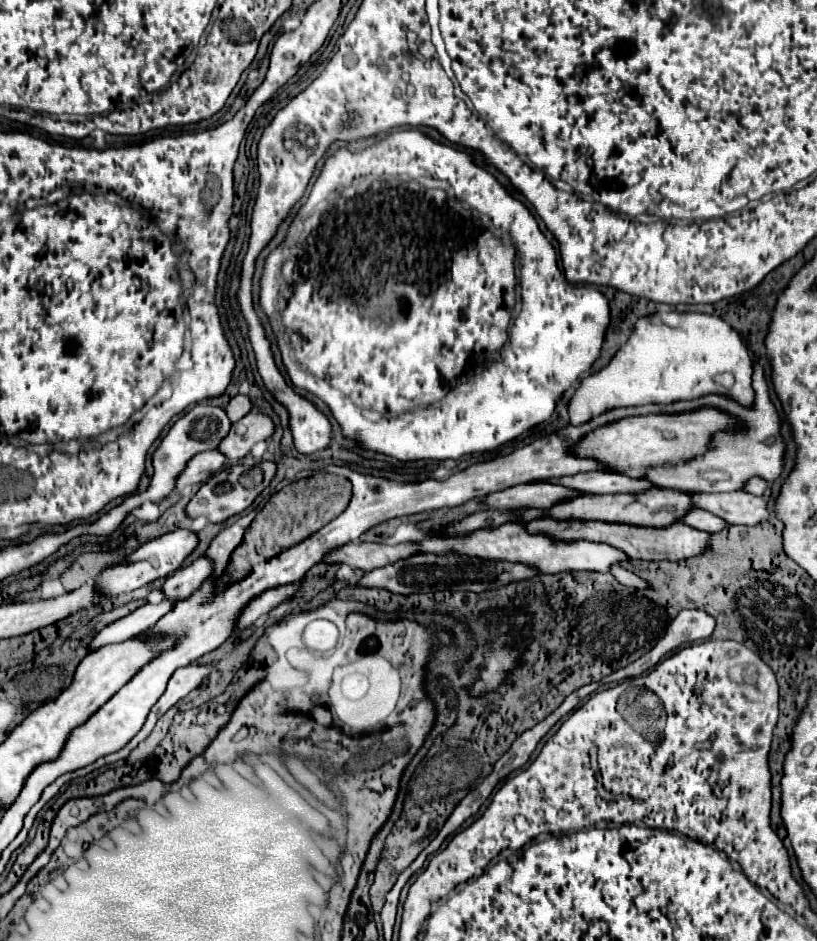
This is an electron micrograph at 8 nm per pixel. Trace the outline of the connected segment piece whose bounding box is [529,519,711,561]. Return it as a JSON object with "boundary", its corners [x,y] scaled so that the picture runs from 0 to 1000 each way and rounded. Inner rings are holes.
{"boundary":[[[655,552],[647,556],[647,566],[677,566],[677,571],[692,571],[692,575],[716,573],[723,577],[743,577],[765,586],[772,594],[785,594],[785,596],[836,596],[863,588],[863,583],[870,583],[870,569],[848,562],[838,556],[826,556],[816,562],[797,562],[797,560],[775,560],[758,556],[736,556],[736,554]]]}

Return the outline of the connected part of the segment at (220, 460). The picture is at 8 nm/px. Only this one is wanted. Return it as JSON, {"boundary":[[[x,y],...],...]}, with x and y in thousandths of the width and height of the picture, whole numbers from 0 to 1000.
{"boundary":[[[266,477],[241,481],[241,486],[236,486],[231,490],[229,498],[222,503],[222,507],[217,511],[217,520],[222,522],[226,515],[251,513],[261,503],[268,503],[271,498],[275,498],[275,494],[278,494],[278,486],[271,484],[271,479],[266,479]]]}

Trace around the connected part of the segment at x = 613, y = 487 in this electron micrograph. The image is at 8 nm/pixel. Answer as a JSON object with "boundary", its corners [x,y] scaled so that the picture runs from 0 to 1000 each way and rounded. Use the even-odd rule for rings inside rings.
{"boundary":[[[721,501],[721,503],[704,503],[684,509],[672,509],[667,513],[674,515],[692,515],[694,520],[706,520],[723,526],[738,526],[738,524],[780,524],[787,520],[794,520],[794,511],[780,511],[770,509],[758,503],[743,503],[743,501]]]}

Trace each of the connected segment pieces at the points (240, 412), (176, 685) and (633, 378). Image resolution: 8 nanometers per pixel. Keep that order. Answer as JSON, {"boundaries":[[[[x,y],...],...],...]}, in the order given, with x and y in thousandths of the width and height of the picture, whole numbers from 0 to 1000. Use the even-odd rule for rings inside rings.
{"boundaries":[[[[290,420],[290,422],[285,422],[283,426],[280,426],[280,430],[278,430],[278,441],[280,441],[280,445],[288,450],[288,447],[293,447],[295,443],[300,443],[305,437],[310,435],[310,428],[307,428],[307,424],[302,422],[302,420]]],[[[261,705],[258,707],[229,707],[229,709],[222,709],[222,711],[217,711],[212,717],[209,717],[209,722],[207,722],[207,728],[204,728],[204,734],[197,739],[197,743],[187,749],[187,753],[185,753],[185,758],[182,758],[182,762],[180,762],[180,766],[177,766],[177,770],[175,770],[175,775],[160,785],[160,790],[155,790],[151,796],[146,796],[146,798],[141,798],[141,800],[136,800],[136,802],[131,802],[131,804],[124,804],[121,809],[116,809],[116,811],[111,811],[111,813],[106,813],[106,815],[102,815],[102,817],[94,817],[94,819],[87,819],[87,821],[80,821],[80,824],[75,824],[67,832],[62,832],[55,841],[53,841],[53,845],[50,845],[50,849],[45,851],[45,855],[35,862],[35,866],[31,868],[31,877],[28,877],[28,881],[23,883],[23,887],[21,887],[21,892],[11,898],[11,902],[6,902],[6,906],[4,906],[4,911],[1,913],[9,913],[11,909],[16,909],[13,904],[18,904],[18,900],[23,900],[28,894],[31,894],[31,889],[33,889],[33,885],[35,885],[35,881],[38,881],[38,877],[40,877],[40,870],[43,870],[43,866],[50,862],[50,858],[60,851],[60,849],[65,849],[67,845],[70,845],[70,841],[75,838],[75,834],[80,834],[80,832],[84,832],[87,828],[94,828],[94,826],[104,826],[104,824],[109,824],[111,819],[116,819],[116,817],[121,817],[121,815],[126,815],[126,813],[133,813],[133,811],[141,811],[141,809],[146,809],[146,807],[153,807],[185,777],[187,777],[187,773],[190,773],[190,768],[195,766],[195,762],[207,753],[207,751],[212,751],[219,743],[224,743],[229,736],[234,736],[234,734],[239,734],[239,732],[246,732],[248,730],[248,726],[256,722],[256,715],[258,715],[258,711],[261,711]]],[[[812,333],[812,345],[802,345],[809,343],[808,338],[803,335],[796,337],[799,343],[794,343],[794,339],[782,339],[777,343],[777,350],[772,354],[772,358],[767,360],[767,365],[753,375],[753,379],[748,382],[748,386],[716,401],[704,420],[696,426],[696,447],[699,452],[711,452],[745,435],[753,433],[770,433],[770,430],[789,430],[789,428],[821,428],[821,426],[836,426],[836,424],[853,424],[858,420],[868,420],[868,418],[887,418],[897,424],[902,424],[907,430],[919,430],[922,428],[922,413],[919,413],[919,379],[914,375],[912,365],[907,362],[905,354],[882,337],[875,335],[860,335],[860,333]],[[882,396],[897,396],[900,399],[900,409],[897,413],[887,413],[880,407],[875,407],[875,399]]]]}

